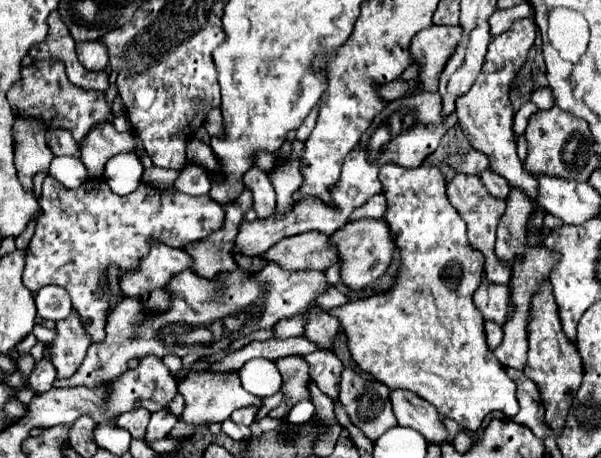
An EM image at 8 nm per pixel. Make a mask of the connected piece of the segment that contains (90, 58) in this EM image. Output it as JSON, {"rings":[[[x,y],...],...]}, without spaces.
{"rings":[[[99,42],[79,44],[79,62],[87,70],[103,70],[107,66],[107,50]]]}

